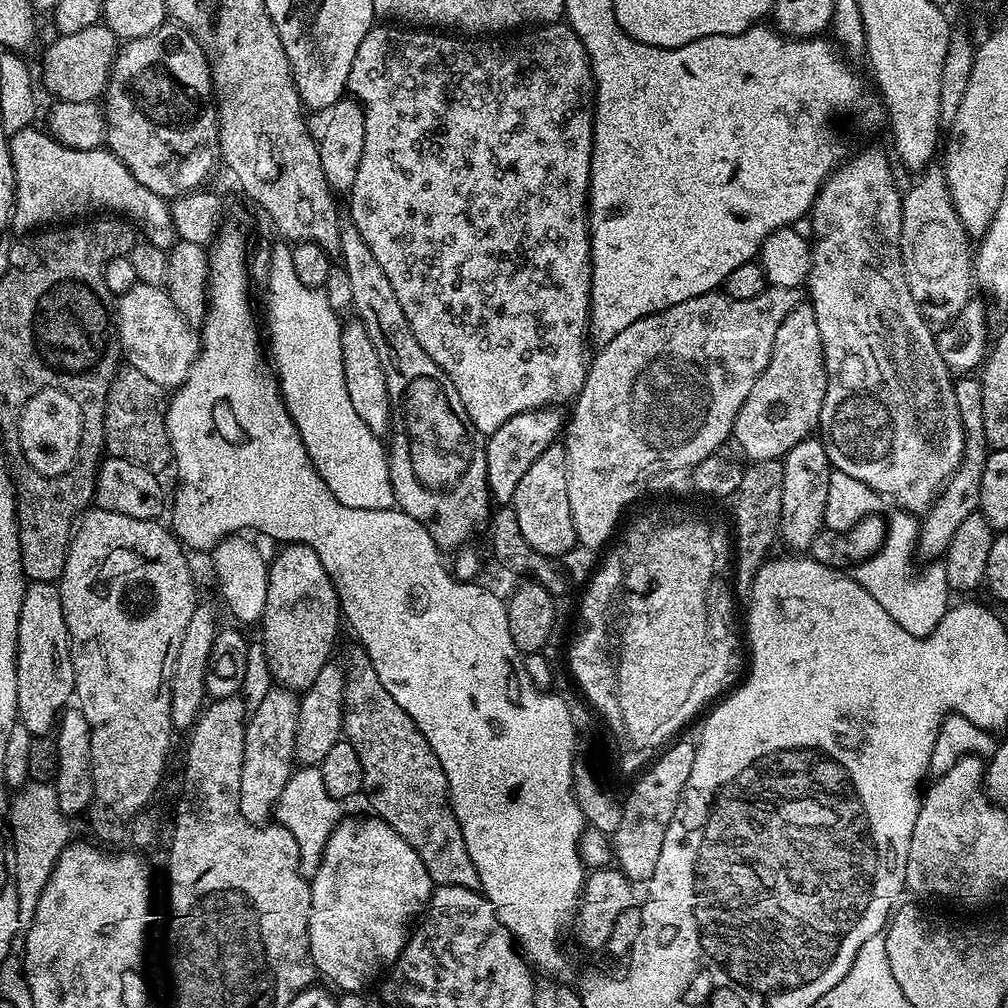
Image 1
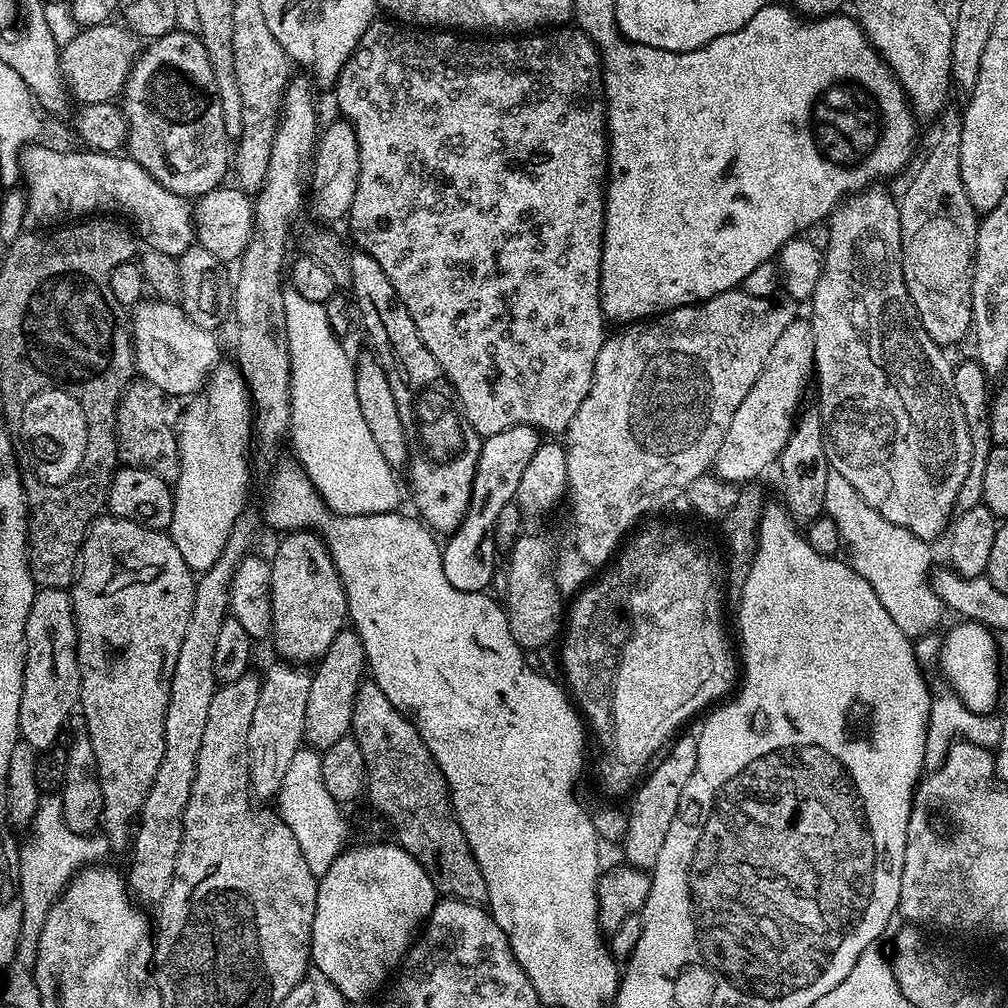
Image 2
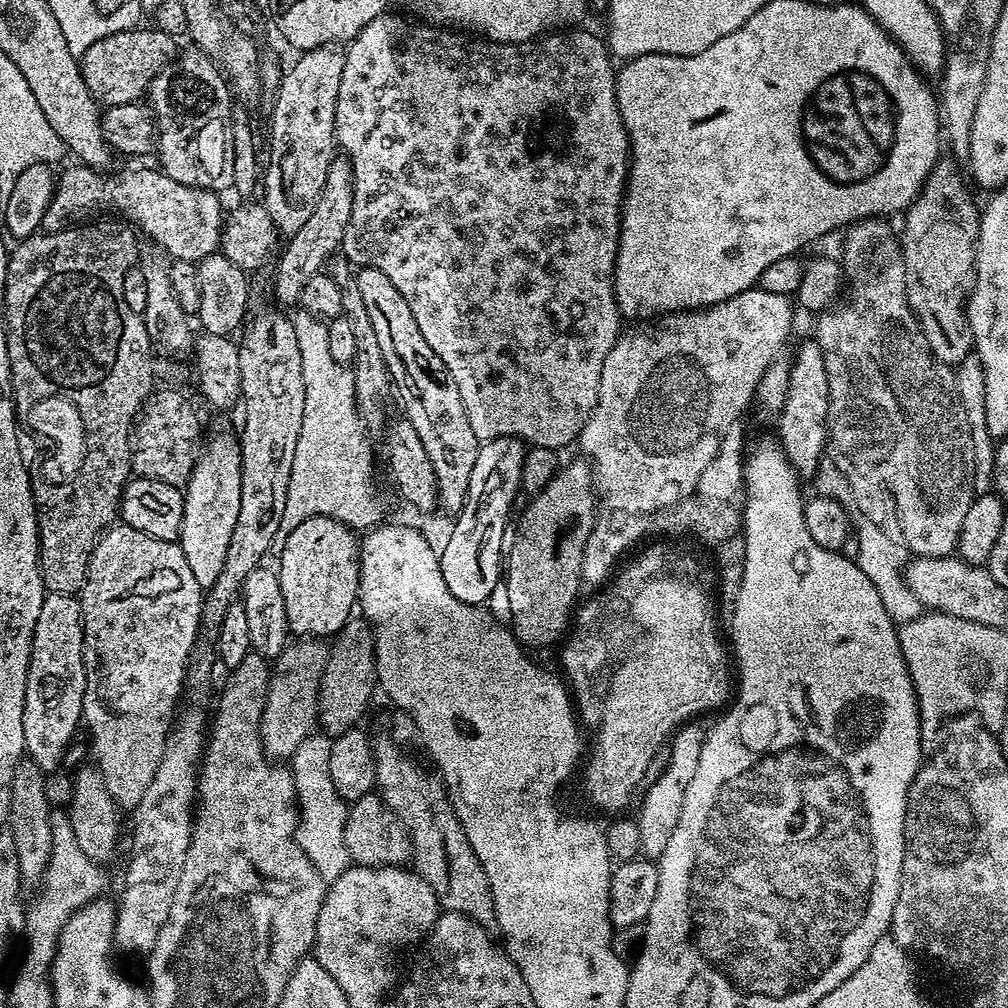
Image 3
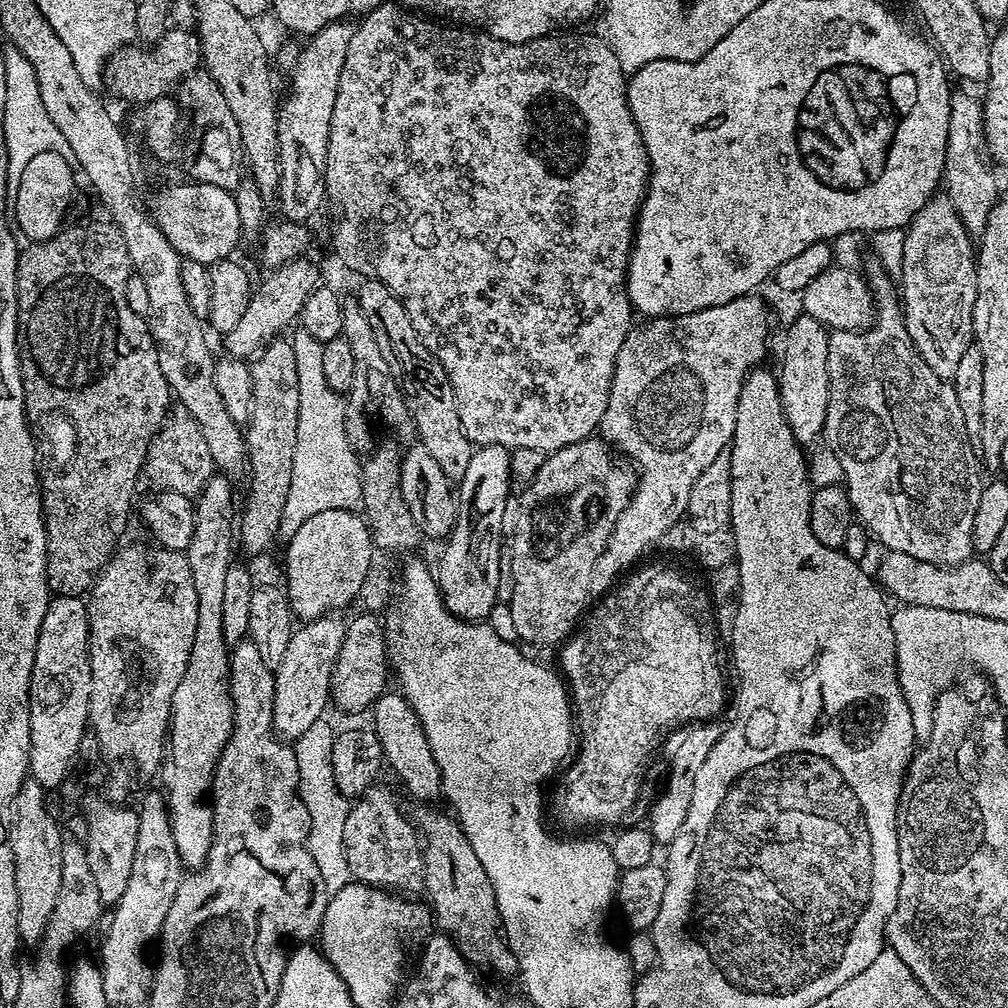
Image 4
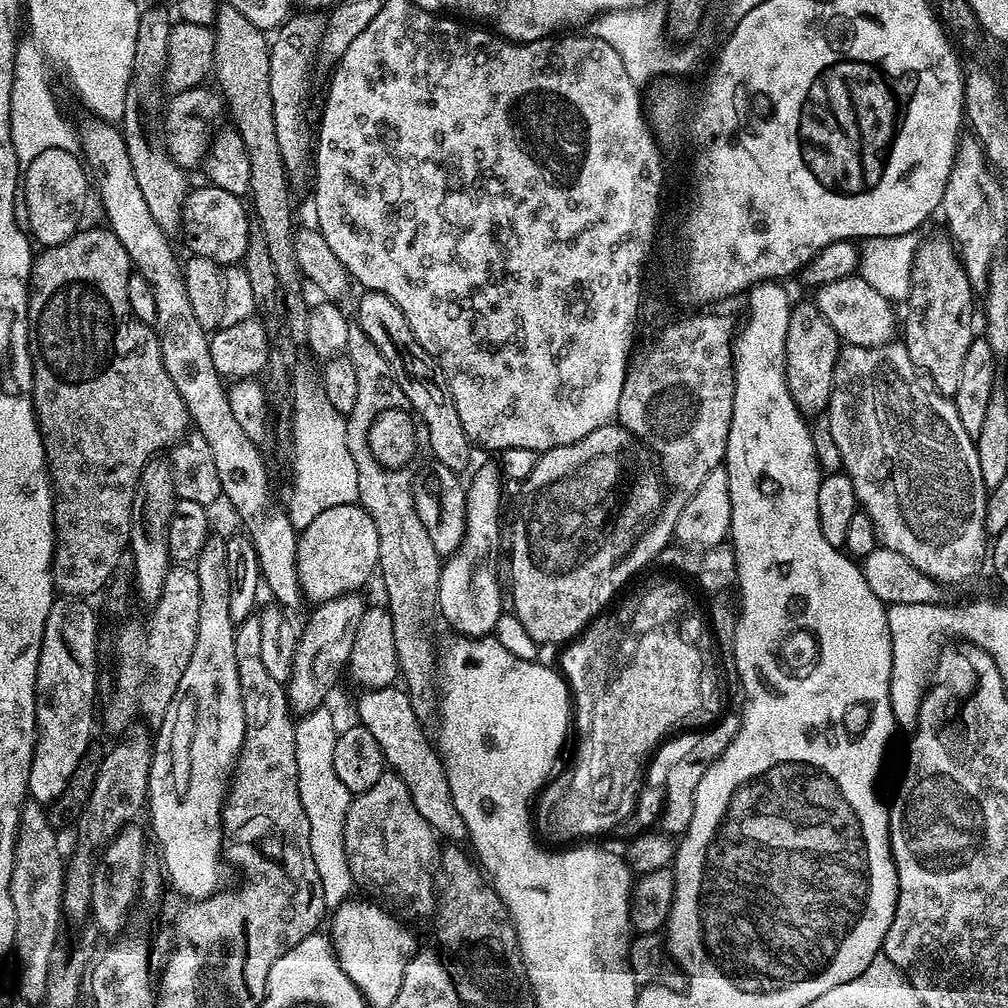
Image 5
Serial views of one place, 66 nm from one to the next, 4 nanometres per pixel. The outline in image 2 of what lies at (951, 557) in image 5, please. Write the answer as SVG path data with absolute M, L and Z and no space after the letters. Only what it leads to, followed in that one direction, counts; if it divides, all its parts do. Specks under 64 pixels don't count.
M872 186L862 192L851 193L847 198L840 201L837 204L836 209L832 211L831 216L826 221L826 227L829 232L829 244L823 248L822 255L824 258L824 269L822 274L818 278L818 286L812 291L812 299L810 301L810 307L816 317L811 317L810 323L814 330L814 358L816 359L816 367L814 369L815 379L820 379L820 405L818 405L818 411L820 413L820 420L824 424L824 434L828 443L828 462L830 468L834 471L838 471L854 486L855 490L858 490L858 494L866 500L866 502L877 511L882 518L890 521L890 523L897 524L900 527L909 528L918 538L927 542L935 542L940 536L945 535L946 529L949 527L950 521L953 519L954 513L957 511L956 499L958 498L958 490L962 490L962 482L966 482L966 474L970 474L970 462L972 461L972 443L970 442L970 430L968 429L968 423L966 422L966 414L962 414L962 402L958 402L958 394L954 394L954 378L952 377L952 369L954 367L953 361L948 361L944 354L945 349L936 344L932 340L927 330L923 328L923 324L920 321L919 314L916 313L915 306L912 305L910 294L907 293L906 282L903 280L903 266L902 266L902 234L899 228L899 203L888 192L883 192L883 187Z

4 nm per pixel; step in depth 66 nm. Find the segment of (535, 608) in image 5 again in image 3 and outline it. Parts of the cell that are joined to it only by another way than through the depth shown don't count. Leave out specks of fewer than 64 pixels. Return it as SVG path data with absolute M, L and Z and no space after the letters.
M579 459L565 468L563 465L550 478L550 482L546 482L541 492L529 499L532 501L525 506L520 521L517 524L515 521L516 537L513 540L511 537L510 547L506 552L506 575L503 580L513 615L510 631L528 650L555 645L555 640L559 641L569 631L570 621L578 604L576 595L582 589L580 567L586 550L586 538L590 538L592 527L598 519L598 496L592 483L592 465L587 459Z

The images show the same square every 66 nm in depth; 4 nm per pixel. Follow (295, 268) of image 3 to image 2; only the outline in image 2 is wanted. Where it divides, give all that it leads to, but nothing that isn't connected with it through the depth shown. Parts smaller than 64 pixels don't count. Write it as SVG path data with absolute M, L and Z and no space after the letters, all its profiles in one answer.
M336 118L333 124L325 128L323 125L310 169L310 200L316 203L318 219L343 221L351 213L354 194L358 190L359 173L358 138L351 124L343 118Z

